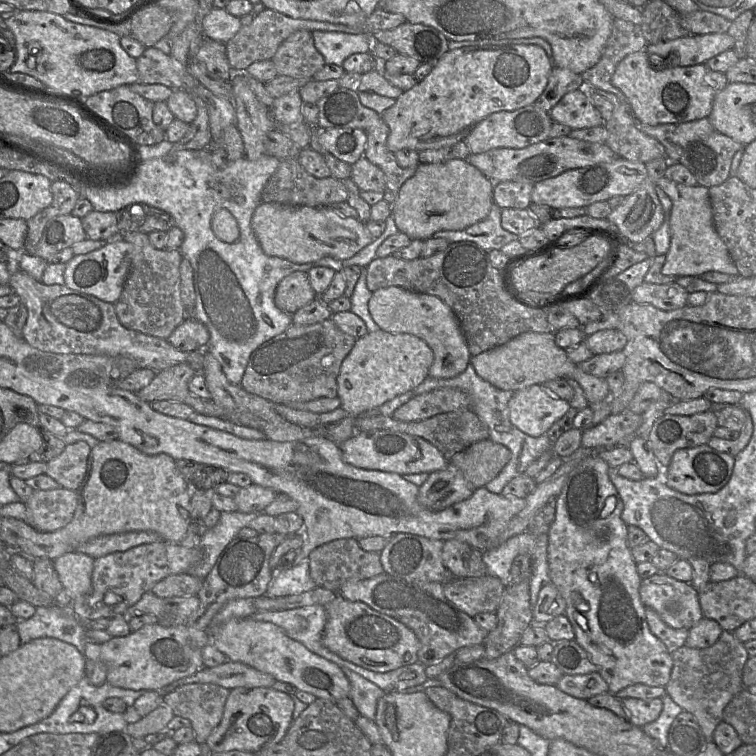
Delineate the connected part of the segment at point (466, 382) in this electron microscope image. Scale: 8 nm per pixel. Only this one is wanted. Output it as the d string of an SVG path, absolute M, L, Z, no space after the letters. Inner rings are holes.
M468 364L467 368L458 376L448 379L427 378L417 386L413 391L415 395L431 392L439 388L456 388L462 390L470 396L471 411L473 411L489 428L489 440L494 443L504 445L511 452L510 461L506 464L498 476L490 481L485 487L492 493L501 494L503 488L513 478L523 474L529 465L547 450L552 449L552 443L546 435L539 437L529 436L518 430L509 419L508 402L514 392L510 390L501 390L485 381L476 373L473 365Z

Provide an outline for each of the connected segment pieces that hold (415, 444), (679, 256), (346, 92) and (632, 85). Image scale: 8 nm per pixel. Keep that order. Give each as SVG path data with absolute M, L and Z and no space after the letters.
M393 430L357 431L339 448L344 461L357 468L400 475L432 473L443 470L450 463L435 446L423 438Z
M665 177L659 178L656 186L662 189L672 202L670 246L661 269L662 274L700 277L706 272L717 271L737 276L738 269L714 226L708 188L698 184L685 186Z
M338 87L316 103L319 113L315 128L358 128L367 130L382 116L365 107L359 100L358 91Z
M642 49L628 54L617 64L611 83L623 93L632 114L643 124L653 126L707 118L714 97L728 81L724 73L713 71L705 64L654 69L648 51Z

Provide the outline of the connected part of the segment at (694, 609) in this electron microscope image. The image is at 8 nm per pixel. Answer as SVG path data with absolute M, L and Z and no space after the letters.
M664 572L642 579L639 593L645 607L653 609L671 628L690 629L704 617L693 585Z

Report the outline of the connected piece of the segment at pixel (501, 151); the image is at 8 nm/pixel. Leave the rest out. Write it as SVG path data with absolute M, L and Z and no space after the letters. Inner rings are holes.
M566 136L548 138L525 148L496 148L481 154L471 154L466 160L493 183L505 181L535 184L576 168L611 162L616 154L606 143L592 143Z

